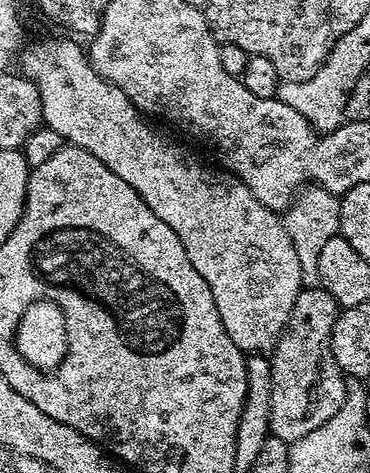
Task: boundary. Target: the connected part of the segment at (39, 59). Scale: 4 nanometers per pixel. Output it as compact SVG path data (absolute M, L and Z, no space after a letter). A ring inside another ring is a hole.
M69 36L61 37L65 38L45 38L42 42L35 43L34 46L26 45L19 54L20 73L29 81L34 82L39 90L41 116L44 125L50 126L55 132L59 132L61 139L68 145L83 148L87 152L91 152L91 156L95 156L95 160L103 160L103 164L107 164L107 168L111 168L111 172L115 172L115 176L127 180L127 184L131 184L131 188L135 188L135 192L139 192L143 204L147 204L147 208L151 208L151 212L155 212L155 216L159 216L159 220L163 220L163 224L168 224L175 232L175 236L179 236L179 241L187 252L187 260L191 260L195 272L199 272L199 276L203 276L203 280L207 280L207 288L211 288L211 296L215 296L215 308L219 312L219 320L223 320L223 328L227 328L227 336L231 336L231 340L235 340L235 344L240 350L244 350L246 355L265 354L272 351L273 345L277 343L277 337L281 334L281 329L284 328L291 316L295 296L299 296L299 292L303 289L299 256L295 256L295 244L291 244L291 236L287 236L284 221L274 211L268 210L263 204L259 204L259 200L255 200L255 196L251 196L247 184L243 184L238 178L233 177L232 173L222 172L217 168L208 170L203 163L196 162L179 143L164 138L152 126L154 123L140 110L137 110L135 104L131 104L131 100L127 100L127 96L123 96L123 92L119 88L115 88L113 84L103 80L103 76L99 76L99 72L95 72L95 68L89 62L86 47L80 41Z

